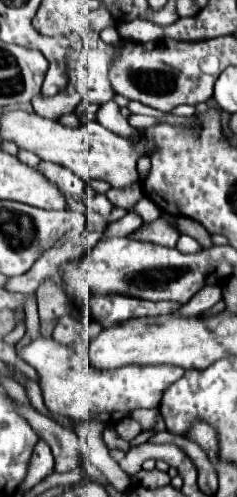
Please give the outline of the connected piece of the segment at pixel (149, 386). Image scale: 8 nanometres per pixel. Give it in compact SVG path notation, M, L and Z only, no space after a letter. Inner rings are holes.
M35 339L25 345L23 351L19 351L17 355L33 365L41 375L43 399L49 411L67 415L71 419L95 417L107 425L119 423L133 409L157 407L163 389L167 389L167 385L175 383L185 373L181 367L175 365L127 365L111 373L99 373L97 369L91 369L85 359L75 355L67 347L57 345L53 339Z

